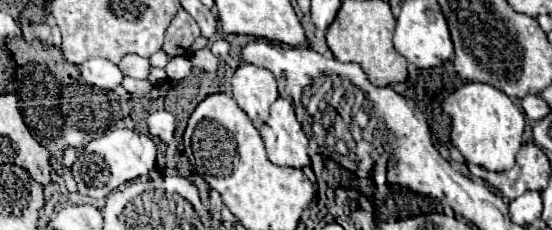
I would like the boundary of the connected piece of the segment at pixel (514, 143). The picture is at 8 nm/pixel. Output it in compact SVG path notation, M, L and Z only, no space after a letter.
M464 83L442 103L450 115L450 141L468 163L476 163L488 171L506 171L514 167L514 157L522 145L524 115L510 97L486 83Z

